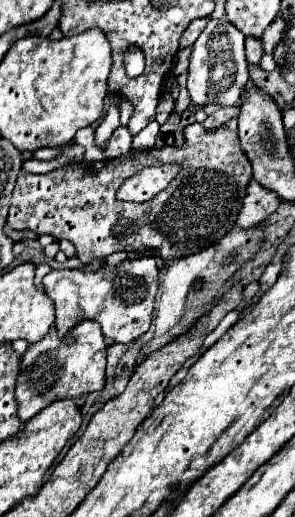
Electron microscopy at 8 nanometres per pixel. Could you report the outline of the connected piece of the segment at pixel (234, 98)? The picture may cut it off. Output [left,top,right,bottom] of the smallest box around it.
[187,19,249,105]

